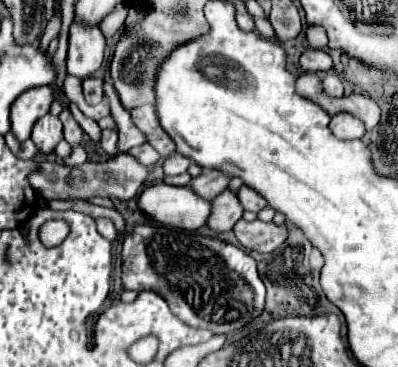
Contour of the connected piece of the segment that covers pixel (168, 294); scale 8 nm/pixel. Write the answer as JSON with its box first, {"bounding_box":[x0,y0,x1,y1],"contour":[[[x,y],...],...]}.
{"bounding_box":[121,224,265,334],"contour":[[[135,224],[123,242],[121,254],[123,286],[127,290],[151,290],[161,294],[171,312],[193,328],[229,334],[243,328],[263,310],[265,284],[259,278],[255,258],[219,238],[197,236],[161,224]]]}

